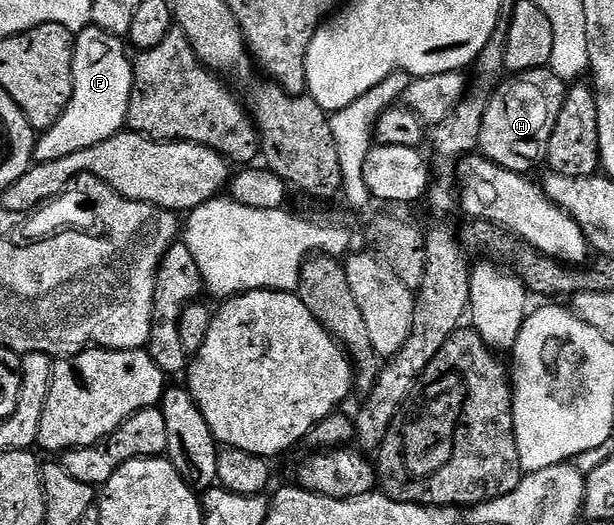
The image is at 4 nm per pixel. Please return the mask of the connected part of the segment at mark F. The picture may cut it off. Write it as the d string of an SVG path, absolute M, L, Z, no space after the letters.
M92 25L86 31L76 32L73 45L73 92L71 93L71 101L67 105L67 109L63 109L59 121L55 121L55 125L51 125L46 131L40 132L37 148L33 150L33 157L36 162L46 163L47 161L59 161L59 157L71 157L71 153L91 149L126 130L125 118L133 88L134 60L131 55L129 59L124 46L126 47L126 44L118 36Z

